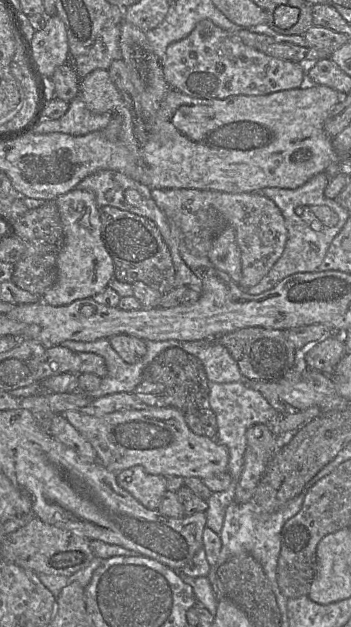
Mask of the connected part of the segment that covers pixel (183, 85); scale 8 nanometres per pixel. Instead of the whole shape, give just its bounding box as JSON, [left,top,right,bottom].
[162,19,310,99]

